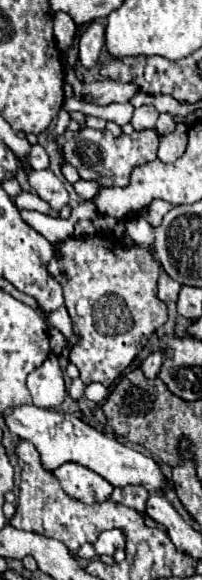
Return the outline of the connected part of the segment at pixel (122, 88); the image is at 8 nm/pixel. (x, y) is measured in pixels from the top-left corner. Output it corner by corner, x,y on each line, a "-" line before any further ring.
65,53
62,54
65,81
74,88
74,96
78,100
84,102
92,102
92,104
110,104
110,102
128,102
136,92
140,92
140,88
134,82
118,82
118,80
100,80
100,82
92,82
92,84
84,84
77,78
74,70
70,67
65,59

